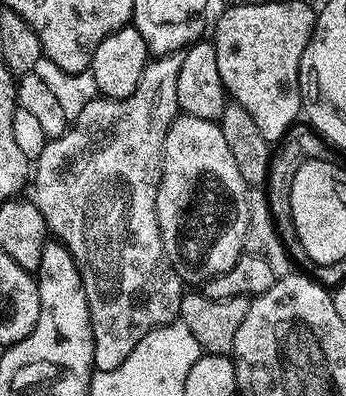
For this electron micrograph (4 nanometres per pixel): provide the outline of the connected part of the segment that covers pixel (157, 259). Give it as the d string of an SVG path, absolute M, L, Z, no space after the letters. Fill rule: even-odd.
M172 52L169 56L161 56L152 59L147 69L141 74L141 82L137 82L137 90L120 100L96 98L89 102L80 116L68 127L67 133L58 138L48 139L45 150L41 150L39 159L33 164L33 199L41 210L41 214L47 223L47 231L54 239L58 240L73 254L73 262L77 262L77 270L81 274L81 286L85 286L85 302L89 302L89 318L93 326L93 358L95 359L95 372L108 372L117 370L129 354L133 354L137 342L145 338L153 329L160 328L162 324L172 323L178 317L181 298L185 294L183 279L177 273L171 271L167 257L163 254L161 242L161 230L157 222L157 190L161 182L161 170L163 169L163 147L165 146L165 134L176 116L180 115L177 102L177 76L181 74L183 52Z

